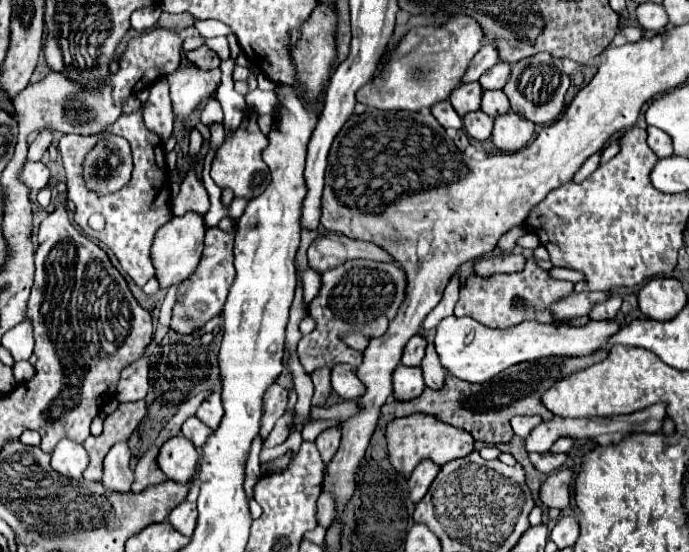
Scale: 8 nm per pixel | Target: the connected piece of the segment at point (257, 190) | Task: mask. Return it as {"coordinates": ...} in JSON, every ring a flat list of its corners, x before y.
{"coordinates":[[245,110,241,126,225,138,223,146,217,150,213,158,211,178,215,180,215,184,219,188,231,188,235,196,241,196,241,198,251,198,251,196,261,194,271,182,271,172,261,158,261,152,267,148,267,144,269,140,261,134,257,126,257,114,253,110]]}

